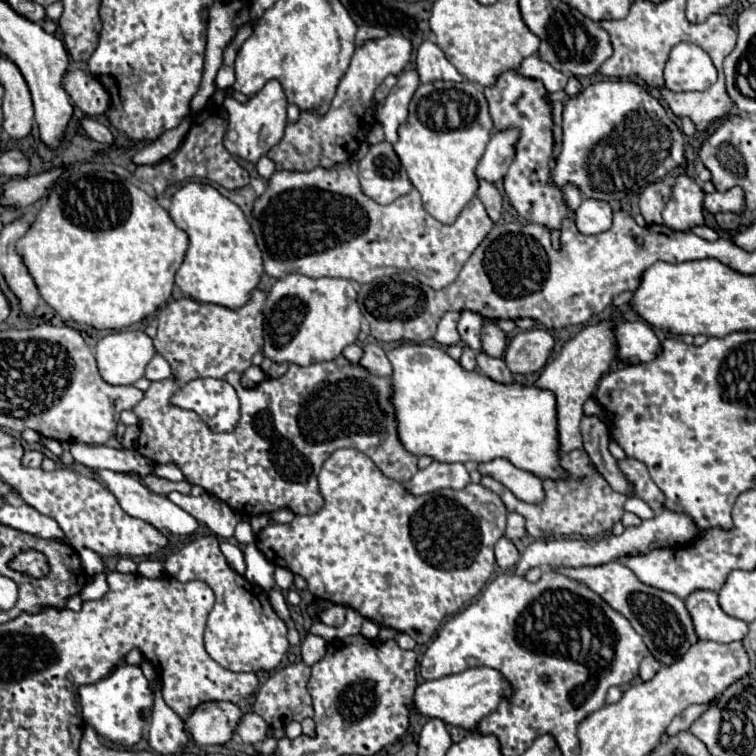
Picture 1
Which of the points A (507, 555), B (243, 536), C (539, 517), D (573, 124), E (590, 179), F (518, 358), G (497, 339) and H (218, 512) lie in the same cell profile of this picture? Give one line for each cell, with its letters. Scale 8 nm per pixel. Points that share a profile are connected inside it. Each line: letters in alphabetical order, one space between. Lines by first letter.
A
B
C
D E
F
G
H

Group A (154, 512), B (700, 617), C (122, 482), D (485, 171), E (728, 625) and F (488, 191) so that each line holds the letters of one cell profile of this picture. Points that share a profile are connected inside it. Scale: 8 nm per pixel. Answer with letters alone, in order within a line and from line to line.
A C
B E
D
F

